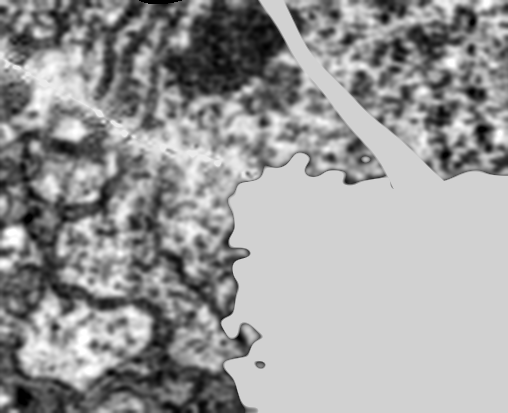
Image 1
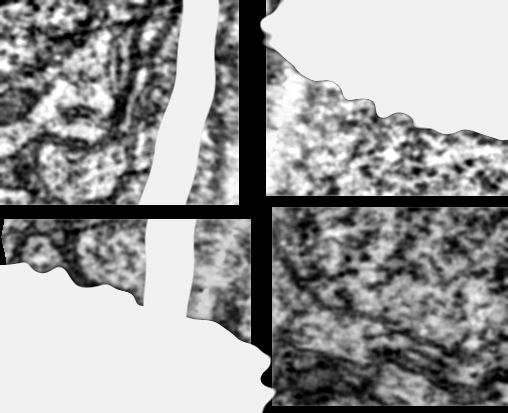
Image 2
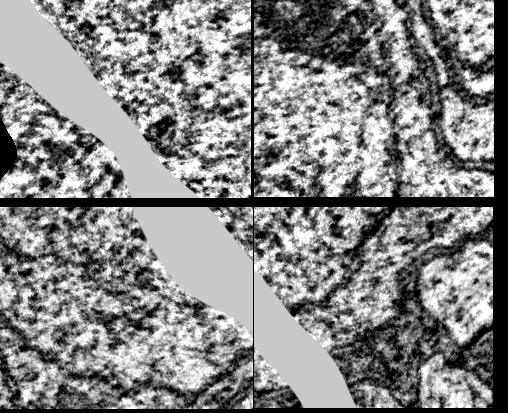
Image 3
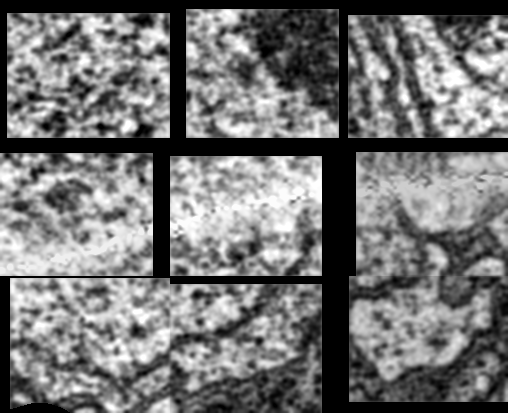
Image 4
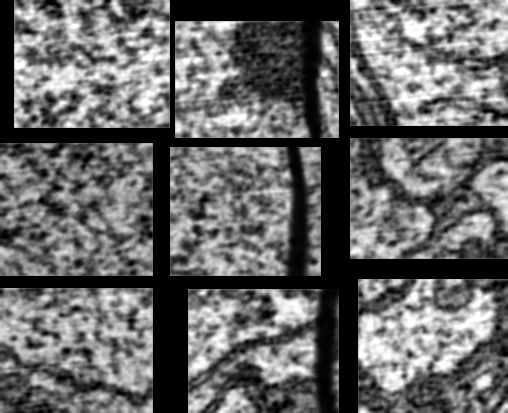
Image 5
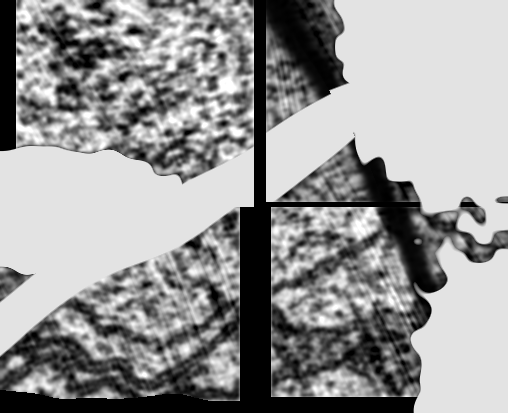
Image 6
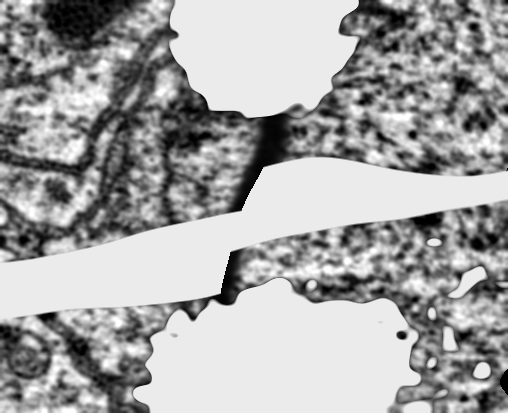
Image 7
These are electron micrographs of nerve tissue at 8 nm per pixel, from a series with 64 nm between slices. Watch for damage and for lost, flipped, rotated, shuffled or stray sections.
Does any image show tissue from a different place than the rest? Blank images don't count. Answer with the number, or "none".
none

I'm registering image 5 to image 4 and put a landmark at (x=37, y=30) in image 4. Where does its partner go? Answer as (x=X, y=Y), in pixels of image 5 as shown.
(x=23, y=31)

